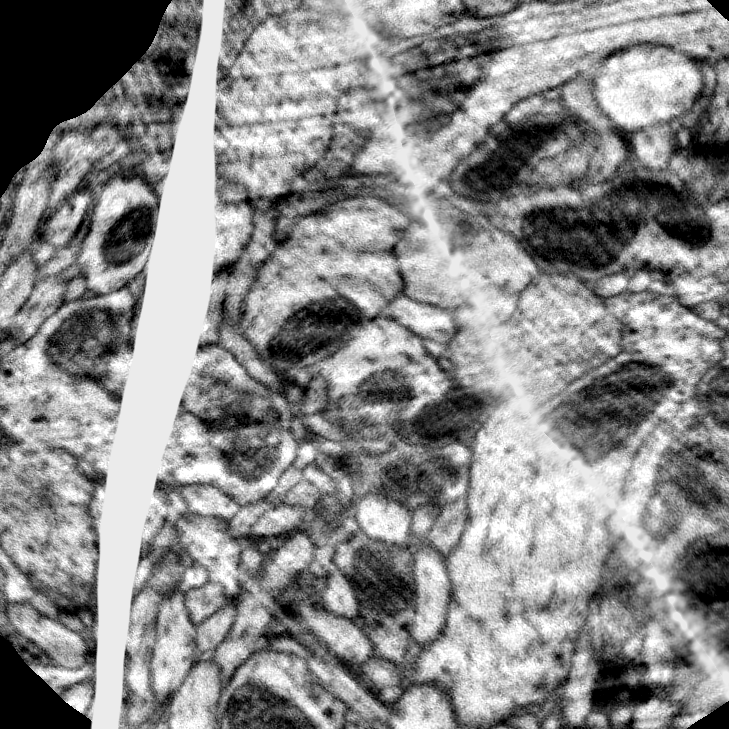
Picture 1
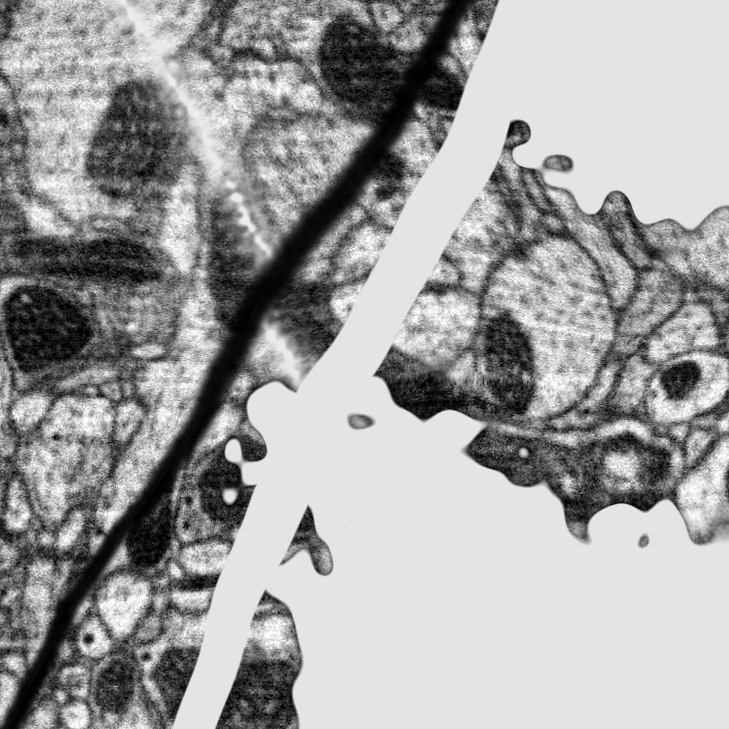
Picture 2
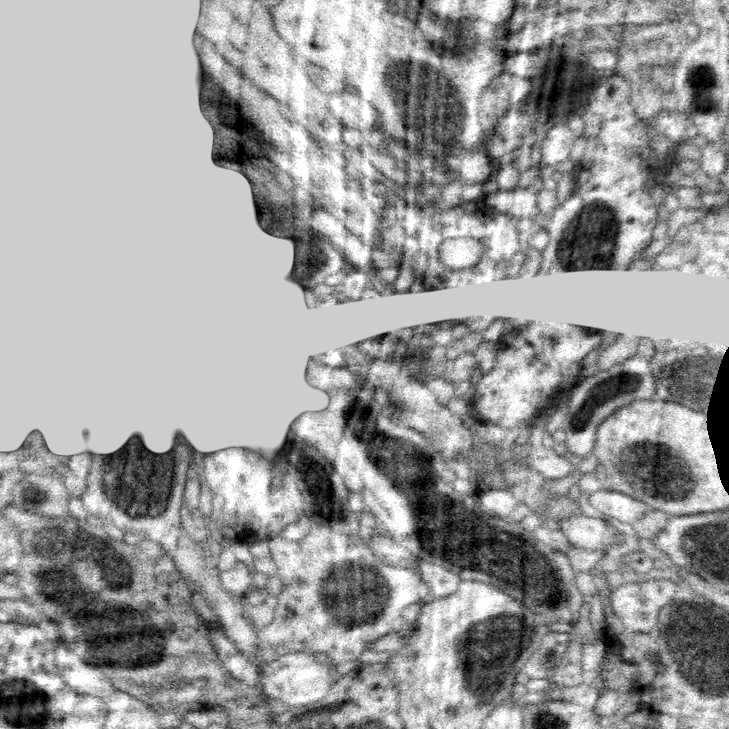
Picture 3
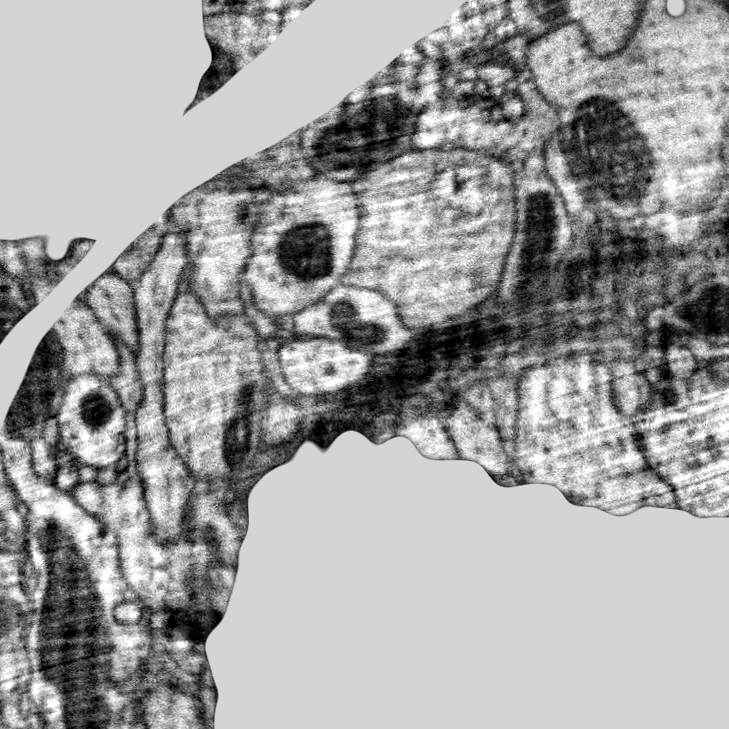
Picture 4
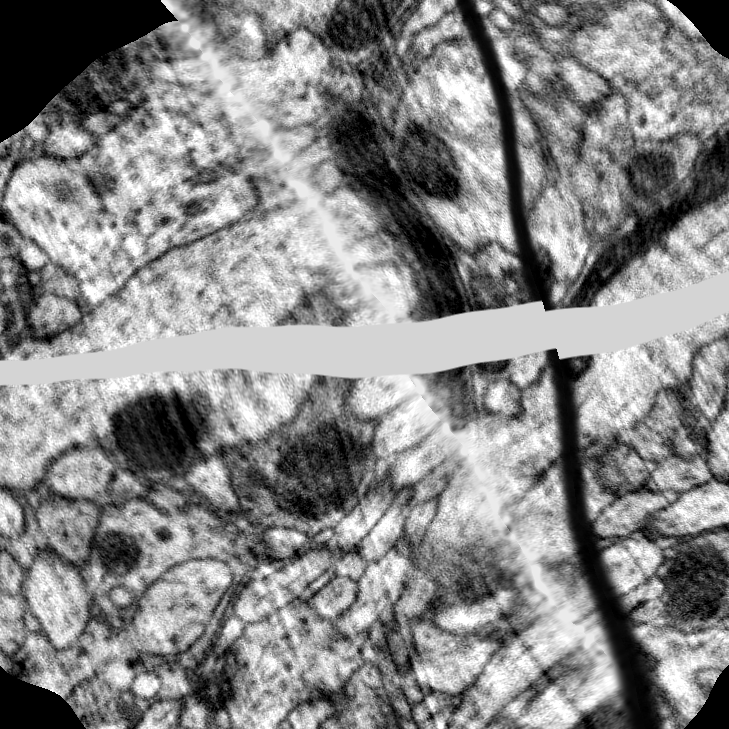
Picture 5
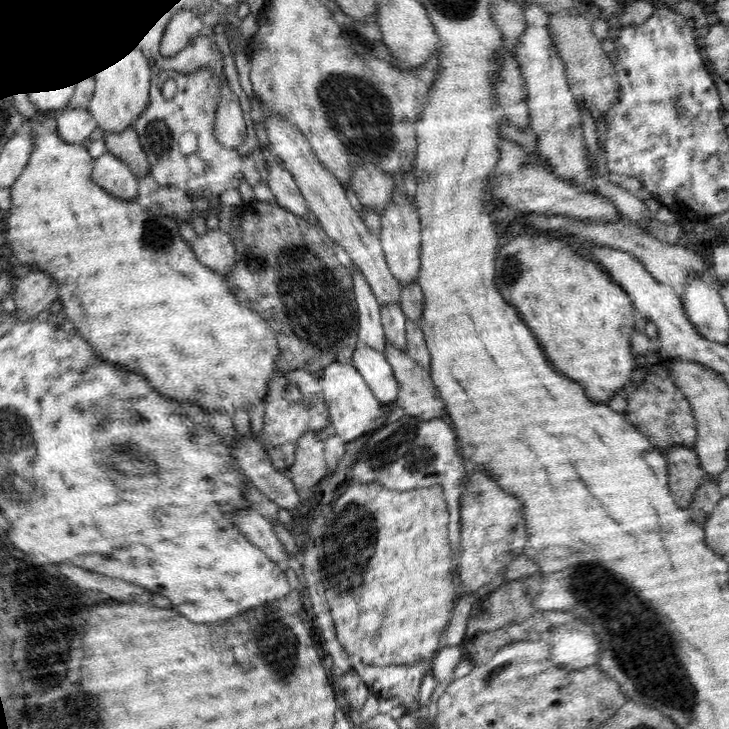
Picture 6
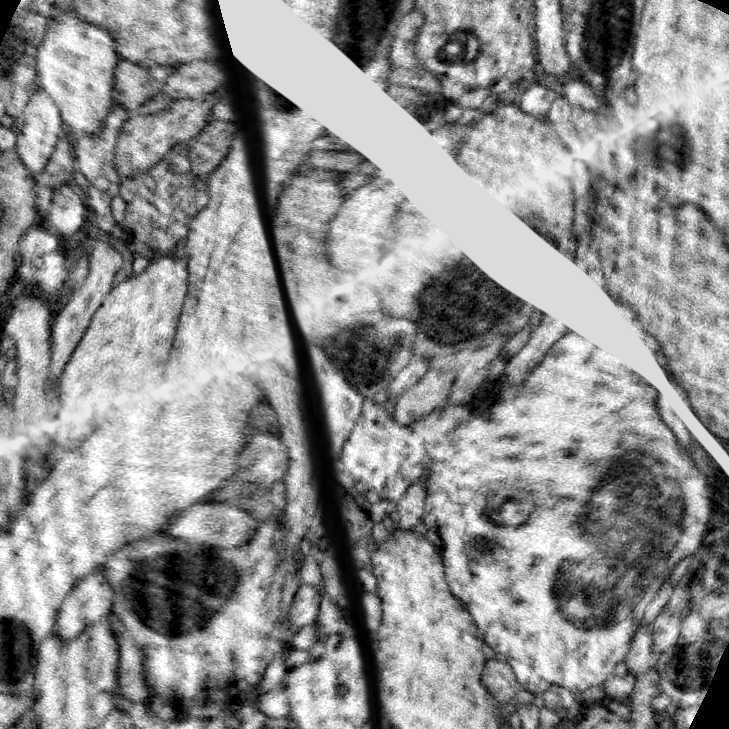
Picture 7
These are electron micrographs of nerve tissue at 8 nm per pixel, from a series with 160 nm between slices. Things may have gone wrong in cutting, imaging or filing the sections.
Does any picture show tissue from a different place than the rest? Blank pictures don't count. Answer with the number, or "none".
3

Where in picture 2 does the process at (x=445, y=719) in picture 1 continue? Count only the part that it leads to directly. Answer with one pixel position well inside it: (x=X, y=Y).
(x=123, y=601)

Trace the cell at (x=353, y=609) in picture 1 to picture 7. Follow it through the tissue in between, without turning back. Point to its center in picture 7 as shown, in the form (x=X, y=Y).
(x=304, y=608)

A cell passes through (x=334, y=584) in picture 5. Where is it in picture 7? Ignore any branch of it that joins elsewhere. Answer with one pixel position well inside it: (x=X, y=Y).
(x=212, y=523)

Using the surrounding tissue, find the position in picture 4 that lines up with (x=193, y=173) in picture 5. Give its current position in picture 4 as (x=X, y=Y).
(x=681, y=388)

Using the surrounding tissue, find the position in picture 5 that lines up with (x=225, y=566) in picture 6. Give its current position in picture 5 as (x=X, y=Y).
(x=309, y=89)

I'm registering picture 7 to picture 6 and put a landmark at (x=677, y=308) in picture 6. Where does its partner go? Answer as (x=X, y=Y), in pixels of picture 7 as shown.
(x=91, y=264)

